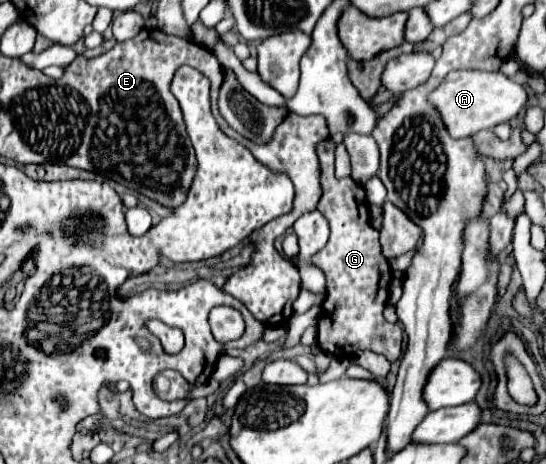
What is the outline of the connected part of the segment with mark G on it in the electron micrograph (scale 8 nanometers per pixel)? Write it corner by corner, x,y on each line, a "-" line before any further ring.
331,139
317,143
315,151
321,165
321,199
317,209
327,217
331,235
327,245
311,257
311,263
319,267
327,277
327,297
321,305
321,317
317,323
319,347
331,355
343,355
357,349
369,349
385,355
391,363
401,357
403,331
399,325
391,325
383,319
383,307
387,305
389,289
389,263
379,247
379,231
369,223
369,209
365,201
365,189
351,177
337,179
331,163

